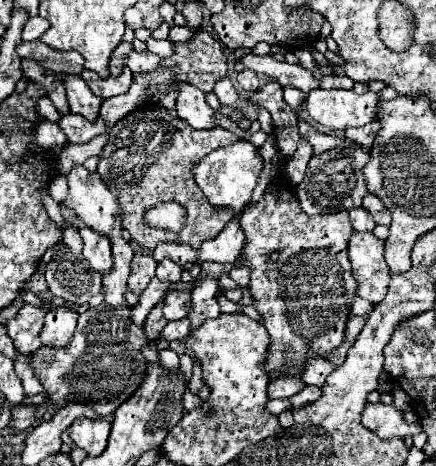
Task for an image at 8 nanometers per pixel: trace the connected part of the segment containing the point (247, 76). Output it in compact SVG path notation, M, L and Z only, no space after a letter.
M243 70L243 72L239 72L237 82L239 82L241 88L247 90L247 92L255 92L255 90L259 90L259 86L261 86L259 80L257 80L257 74L255 74L253 70Z

